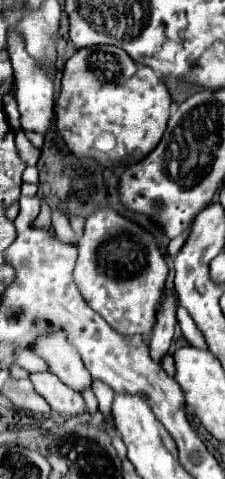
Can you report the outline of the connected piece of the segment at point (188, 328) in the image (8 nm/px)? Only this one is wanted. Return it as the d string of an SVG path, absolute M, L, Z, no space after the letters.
M179 309L177 311L177 319L179 319L179 325L181 325L183 337L189 341L189 345L199 347L199 349L207 349L207 343L205 343L203 333L197 329L197 325L193 323L193 319L189 317L189 313L185 309Z

